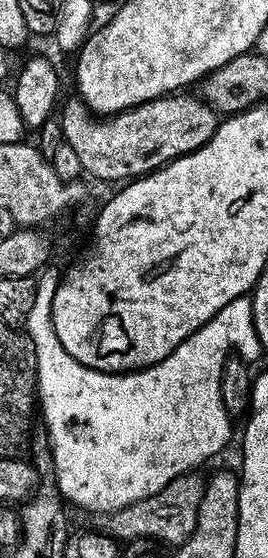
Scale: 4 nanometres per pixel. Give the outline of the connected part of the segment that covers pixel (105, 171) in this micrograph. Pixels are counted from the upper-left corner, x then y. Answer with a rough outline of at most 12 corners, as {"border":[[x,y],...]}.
{"border":[[196,94],[99,116],[60,104],[86,176],[132,181],[217,131]]}

